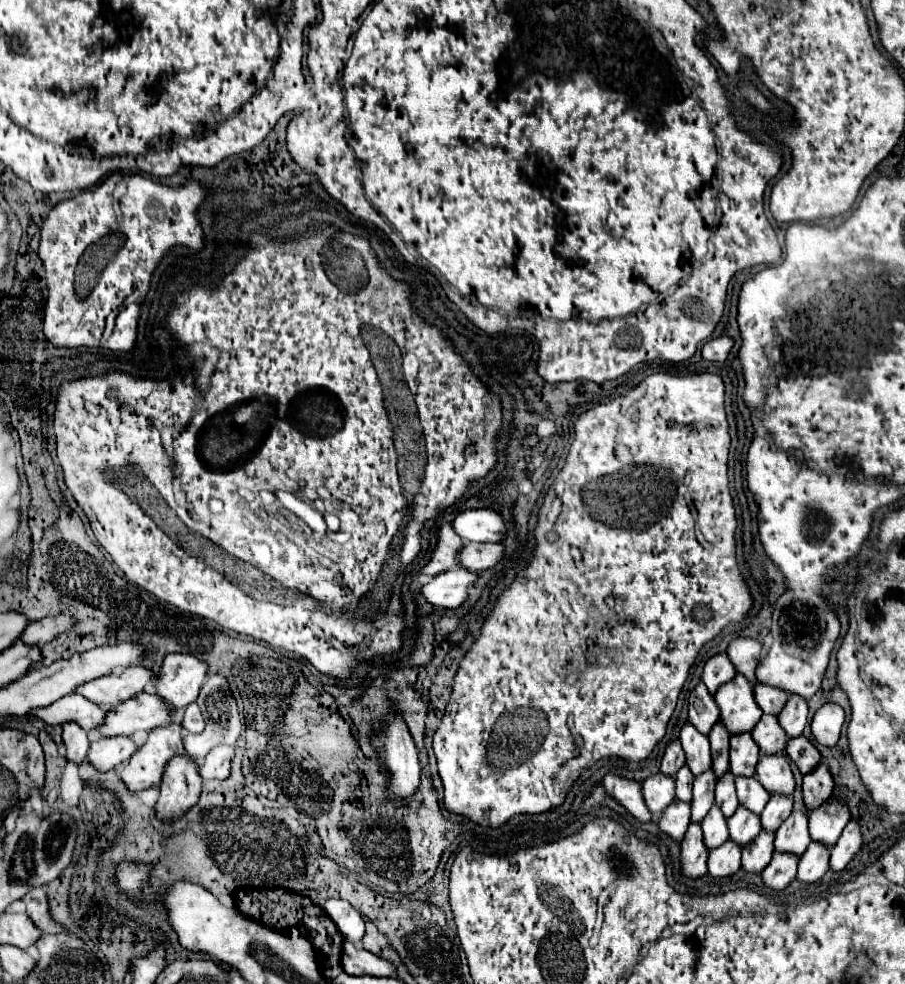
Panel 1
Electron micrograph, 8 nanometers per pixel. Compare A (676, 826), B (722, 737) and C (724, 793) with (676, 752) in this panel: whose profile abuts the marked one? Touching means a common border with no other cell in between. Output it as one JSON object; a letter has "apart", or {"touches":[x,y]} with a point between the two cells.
{"A":"apart","B":"apart","C":"apart"}

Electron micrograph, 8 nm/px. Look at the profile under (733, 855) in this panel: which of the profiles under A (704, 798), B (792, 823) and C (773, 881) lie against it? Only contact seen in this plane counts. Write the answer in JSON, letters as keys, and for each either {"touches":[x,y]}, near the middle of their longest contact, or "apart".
{"A":"apart","B":"apart","C":"apart"}

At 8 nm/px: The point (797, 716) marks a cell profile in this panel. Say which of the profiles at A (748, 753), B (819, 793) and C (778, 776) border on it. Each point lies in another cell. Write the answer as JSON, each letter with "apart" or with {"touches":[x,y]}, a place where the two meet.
{"A":"apart","B":"apart","C":"apart"}

